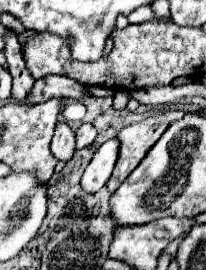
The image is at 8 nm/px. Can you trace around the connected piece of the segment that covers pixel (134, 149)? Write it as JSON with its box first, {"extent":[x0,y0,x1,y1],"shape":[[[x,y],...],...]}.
{"extent":[106,110,182,192],"shape":[[[178,110],[160,112],[160,114],[144,118],[142,122],[126,126],[116,134],[116,138],[120,140],[120,156],[118,156],[116,168],[106,184],[110,192],[114,192],[124,182],[124,176],[128,176],[128,172],[132,172],[132,168],[136,168],[136,164],[140,164],[140,160],[146,156],[148,148],[152,148],[152,144],[156,144],[156,140],[164,134],[168,124],[178,120],[180,114],[182,112],[178,112]]]}

